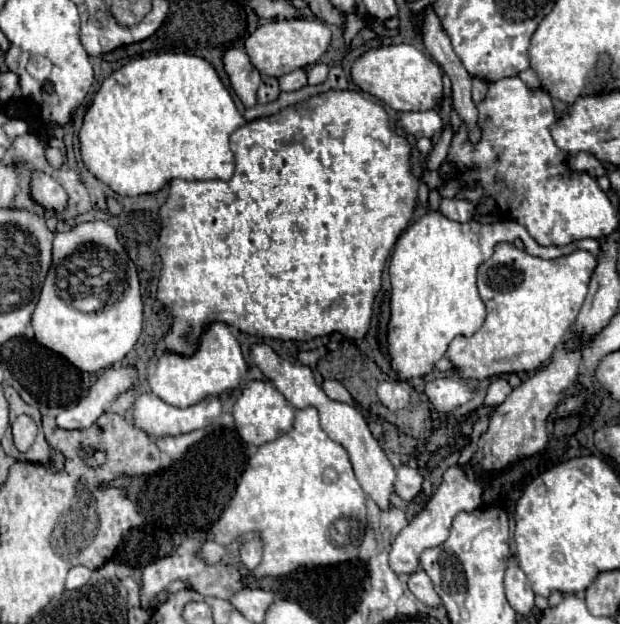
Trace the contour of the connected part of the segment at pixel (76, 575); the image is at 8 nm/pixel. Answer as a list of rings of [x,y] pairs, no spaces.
[[[77,565],[77,567],[71,567],[69,573],[67,573],[67,581],[65,581],[65,589],[79,589],[83,587],[91,577],[91,569],[83,567],[83,565]]]

